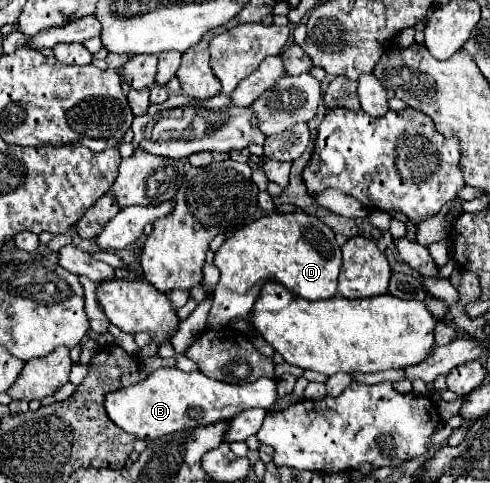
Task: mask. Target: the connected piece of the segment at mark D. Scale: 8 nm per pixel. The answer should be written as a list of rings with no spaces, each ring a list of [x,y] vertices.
[[[303,211],[271,213],[245,225],[223,241],[215,253],[221,279],[213,291],[213,305],[207,317],[207,329],[221,329],[235,317],[249,319],[253,303],[267,281],[279,281],[289,291],[317,301],[331,299],[337,291],[337,279],[342,266],[341,247],[333,231],[317,217]]]

